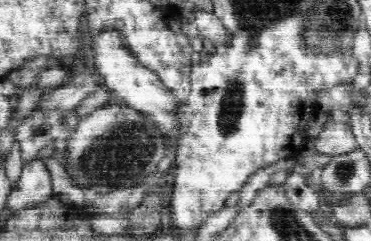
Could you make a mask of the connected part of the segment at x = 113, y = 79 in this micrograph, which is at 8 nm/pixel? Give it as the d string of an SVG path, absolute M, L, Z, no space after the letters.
M106 27L95 33L92 52L96 71L102 79L101 84L113 92L114 97L125 101L127 105L148 114L153 122L159 125L161 133L168 136L168 144L171 138L178 138L178 108L180 102L177 97L159 80L156 72L145 68L140 64L139 57L127 47L125 36L120 29Z

